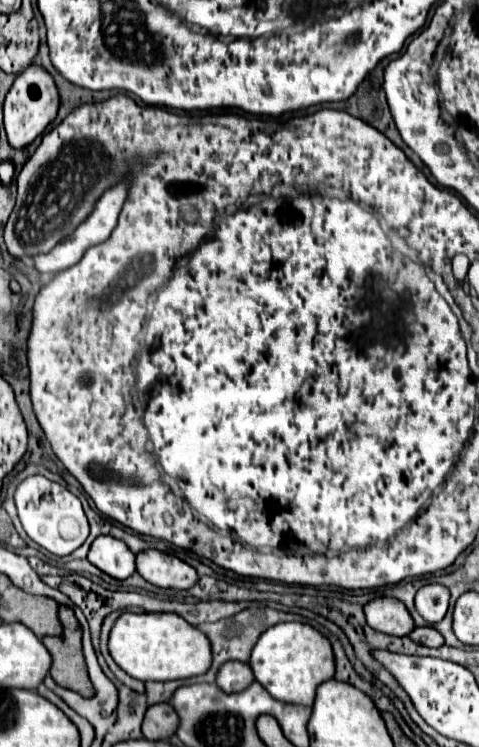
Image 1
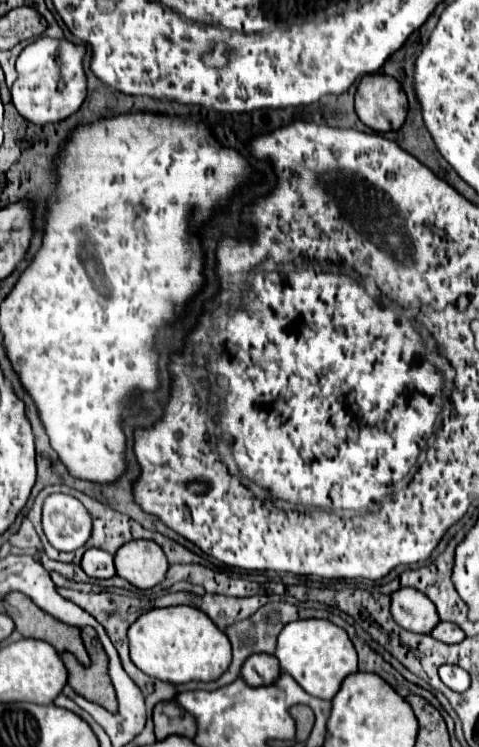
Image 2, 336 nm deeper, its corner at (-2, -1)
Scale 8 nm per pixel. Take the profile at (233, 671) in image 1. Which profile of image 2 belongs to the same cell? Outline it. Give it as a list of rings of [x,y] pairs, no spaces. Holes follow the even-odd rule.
[[[255,653],[255,655],[251,655],[243,663],[243,669],[241,669],[241,675],[245,677],[245,681],[251,687],[275,683],[279,673],[281,673],[279,659],[275,659],[275,655],[267,655],[267,653]]]

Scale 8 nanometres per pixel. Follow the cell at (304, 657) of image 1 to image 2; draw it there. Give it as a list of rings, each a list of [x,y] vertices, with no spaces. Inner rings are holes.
[[[303,619],[287,623],[279,633],[275,657],[285,673],[289,673],[309,695],[319,699],[333,699],[343,679],[357,671],[357,653],[347,631],[327,619]]]

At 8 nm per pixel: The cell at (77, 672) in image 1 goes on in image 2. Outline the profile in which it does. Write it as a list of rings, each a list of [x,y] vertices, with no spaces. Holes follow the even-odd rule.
[[[83,627],[81,629],[83,643],[87,647],[87,653],[91,657],[91,667],[79,665],[73,653],[63,653],[61,659],[69,671],[69,685],[73,687],[75,693],[85,697],[87,701],[93,701],[107,711],[115,713],[117,711],[117,699],[115,699],[115,689],[107,673],[107,653],[97,639],[97,633],[93,627]]]

